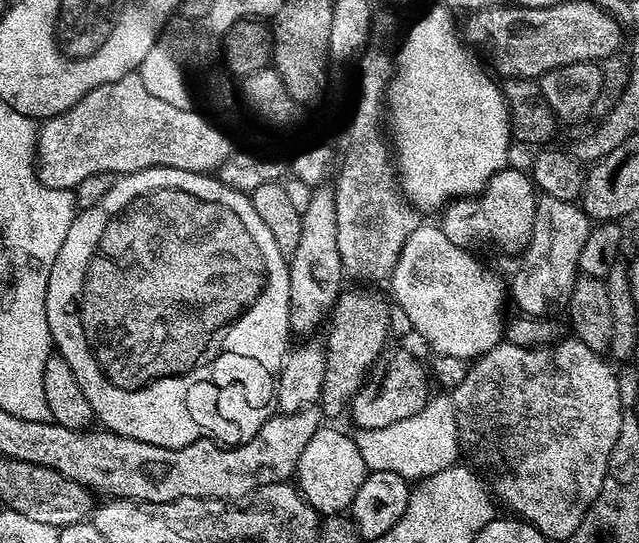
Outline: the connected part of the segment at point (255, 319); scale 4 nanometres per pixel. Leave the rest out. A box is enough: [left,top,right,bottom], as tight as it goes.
[47,169,290,449]

